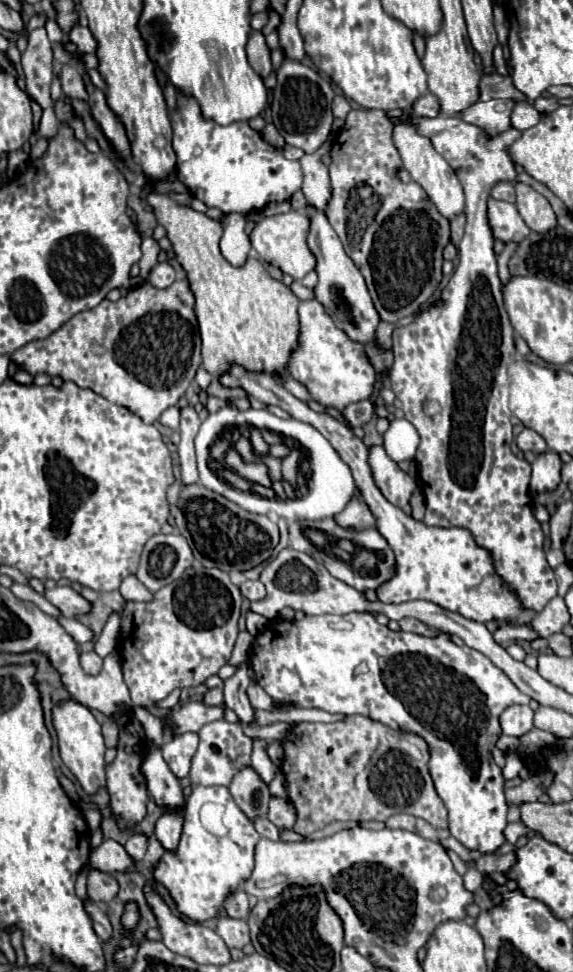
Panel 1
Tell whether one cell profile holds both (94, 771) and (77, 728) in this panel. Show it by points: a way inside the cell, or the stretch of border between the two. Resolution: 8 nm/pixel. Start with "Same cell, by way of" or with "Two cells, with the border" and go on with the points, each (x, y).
Same cell, by way of (82, 750)

